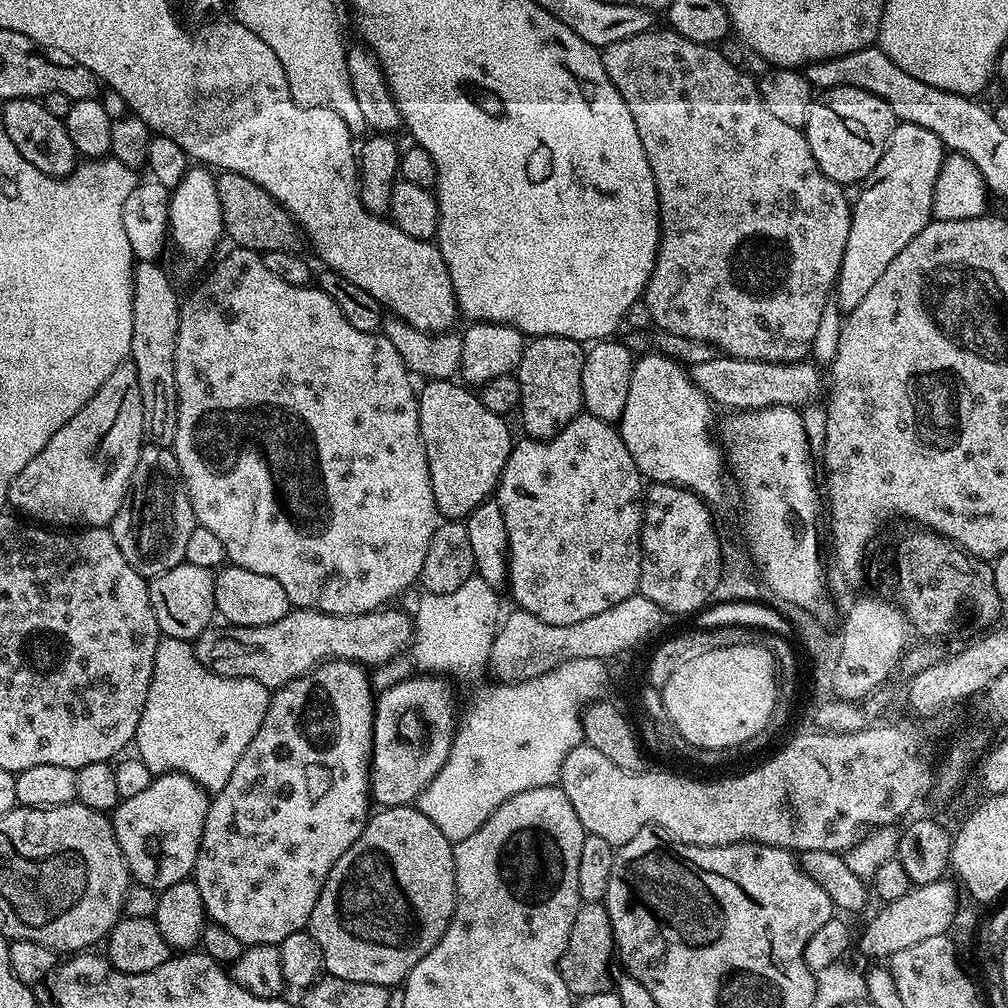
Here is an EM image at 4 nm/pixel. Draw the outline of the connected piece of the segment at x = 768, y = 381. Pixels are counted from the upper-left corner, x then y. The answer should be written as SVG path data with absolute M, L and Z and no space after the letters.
M716 354L710 362L691 365L690 375L692 382L718 406L725 404L728 408L736 408L732 410L755 410L783 404L785 408L799 409L800 404L808 404L815 398L816 387L820 384L819 370L808 363L775 364Z

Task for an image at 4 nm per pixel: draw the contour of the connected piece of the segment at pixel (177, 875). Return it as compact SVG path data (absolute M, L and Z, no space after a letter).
M181 772L157 775L146 790L134 794L134 798L121 799L110 819L136 884L163 890L193 875L209 803L209 793Z

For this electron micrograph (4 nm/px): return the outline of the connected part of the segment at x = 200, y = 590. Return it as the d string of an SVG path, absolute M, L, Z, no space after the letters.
M187 562L166 570L151 581L148 593L161 633L170 640L195 641L206 629L213 627L216 610L217 573L206 566Z

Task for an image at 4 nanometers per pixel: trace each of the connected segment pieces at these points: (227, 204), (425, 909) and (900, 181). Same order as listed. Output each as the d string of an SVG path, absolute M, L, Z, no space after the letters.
M221 171L216 176L218 198L224 215L224 231L233 245L249 248L258 253L291 252L297 246L301 229L296 219L272 197L265 188L247 180L237 172Z
M388 806L380 813L373 815L365 824L362 834L350 846L350 850L346 850L346 854L342 854L342 858L338 858L338 862L334 862L334 866L330 870L330 874L324 883L324 889L320 892L318 902L314 906L312 916L308 919L307 927L310 929L312 936L318 942L318 946L322 950L322 958L324 959L324 972L329 976L337 976L338 978L346 978L354 982L362 982L363 984L383 984L385 986L399 985L408 979L410 970L418 963L421 953L417 952L400 952L403 948L420 948L419 950L427 950L439 944L440 936L448 929L448 924L452 920L452 912L456 908L456 867L454 866L454 858L452 857L453 841L445 838L438 830L438 826L434 826L434 822L430 822L430 818L426 818L424 813L412 806Z
M897 123L888 139L887 150L878 166L874 166L871 179L859 189L860 197L852 204L850 234L846 238L846 250L834 289L834 304L841 308L841 313L851 312L862 298L866 298L874 282L882 278L886 266L890 266L890 262L894 262L894 258L898 258L906 245L933 219L934 186L945 155L946 149L938 134L922 126Z

